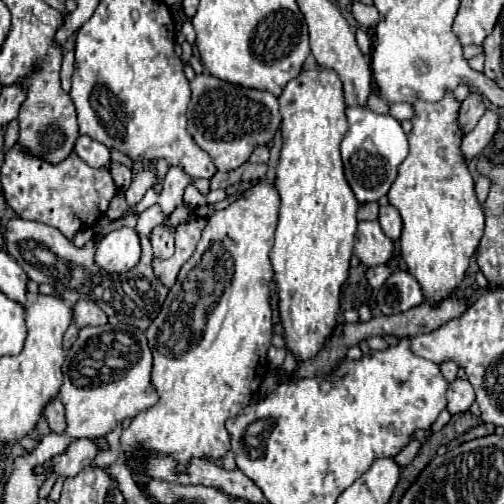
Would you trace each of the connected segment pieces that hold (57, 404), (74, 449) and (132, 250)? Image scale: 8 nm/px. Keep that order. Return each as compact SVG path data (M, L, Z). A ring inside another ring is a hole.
M56 398L52 400L46 410L44 410L44 416L50 424L50 428L56 432L56 434L64 434L66 432L66 414L64 414L64 406L62 402Z
M78 438L78 440L70 442L62 454L56 454L46 464L36 466L34 472L36 474L50 472L50 474L56 474L56 476L60 476L60 478L66 480L66 478L76 476L82 468L90 466L90 462L94 460L94 456L98 452L100 450L92 442L92 438Z
M136 228L108 232L96 250L96 264L106 272L128 272L140 260L140 236Z

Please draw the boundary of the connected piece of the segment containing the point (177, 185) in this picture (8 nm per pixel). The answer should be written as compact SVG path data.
M170 168L168 174L166 174L166 180L164 180L164 190L161 194L156 194L152 188L150 188L144 198L134 208L130 208L127 214L138 214L143 212L150 206L158 204L166 216L164 220L164 226L172 230L172 224L170 224L170 214L176 210L176 206L184 204L183 194L184 188L188 186L188 176L182 172L182 168Z

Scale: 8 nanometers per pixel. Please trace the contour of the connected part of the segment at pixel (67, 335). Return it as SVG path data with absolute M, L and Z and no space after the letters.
M78 300L72 306L72 312L74 312L74 318L72 318L68 330L64 332L64 350L68 350L70 344L76 340L78 328L82 328L86 324L100 326L100 324L108 322L108 316L104 314L104 310L100 306L96 306L92 300Z

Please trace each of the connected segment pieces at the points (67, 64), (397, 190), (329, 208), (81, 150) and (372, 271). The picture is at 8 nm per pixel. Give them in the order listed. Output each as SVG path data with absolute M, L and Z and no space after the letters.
M70 50L62 62L62 88L66 88L66 90L70 90L72 72L74 72L74 50Z
M446 92L440 102L414 102L416 118L408 134L410 152L400 164L398 178L388 192L390 204L398 208L404 222L400 238L402 258L408 272L422 286L426 302L434 308L464 280L484 234L484 212L476 200L474 180L460 152L462 136L458 136L458 128L454 128L458 108L460 104L452 92Z
M322 66L290 80L280 96L282 152L276 188L282 202L270 262L286 350L298 362L316 356L338 326L340 290L350 270L358 200L346 184L338 148L348 128L344 110L342 82Z
M80 136L78 144L74 146L74 152L92 168L106 168L110 170L112 166L112 158L110 158L110 150L104 144L98 144L96 140L90 140L88 136Z
M376 266L376 268L368 268L366 278L368 278L372 288L380 288L390 274L392 274L392 270L388 266Z

